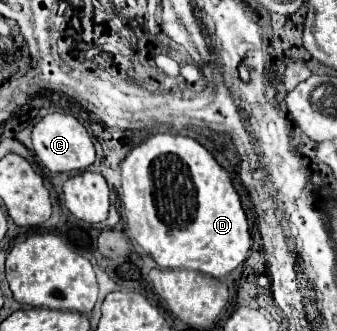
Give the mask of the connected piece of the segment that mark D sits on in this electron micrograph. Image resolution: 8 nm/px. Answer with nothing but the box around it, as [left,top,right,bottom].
[120,134,252,278]

